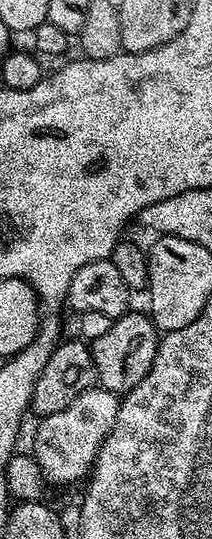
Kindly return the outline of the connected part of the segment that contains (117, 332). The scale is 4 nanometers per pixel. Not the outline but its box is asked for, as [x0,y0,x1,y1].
[91,309,158,397]

